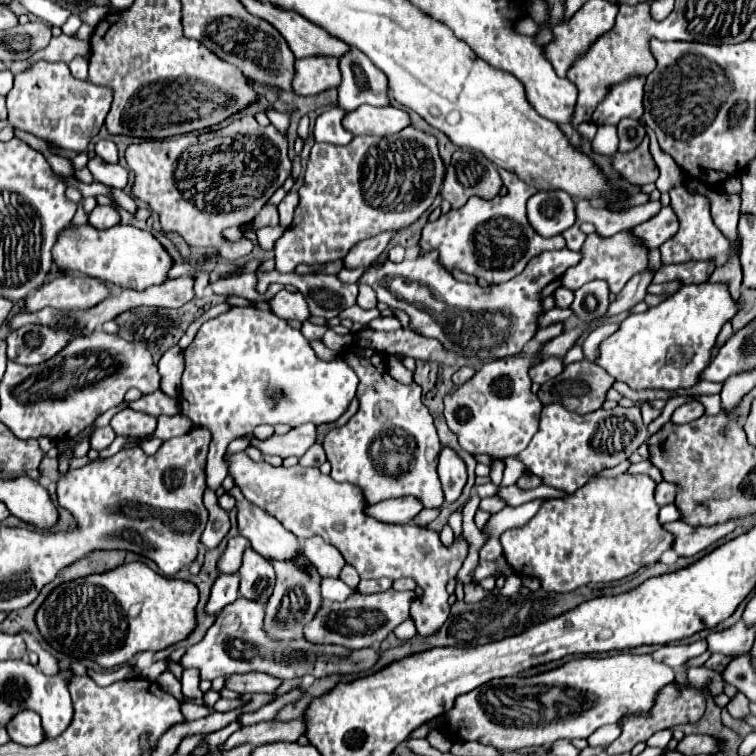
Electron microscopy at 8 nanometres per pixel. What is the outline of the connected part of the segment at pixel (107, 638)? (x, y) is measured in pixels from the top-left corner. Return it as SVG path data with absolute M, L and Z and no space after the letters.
M142 562L60 584L36 614L40 634L50 646L76 660L88 658L102 668L130 662L138 652L158 652L186 640L196 628L198 588L192 582L164 578Z

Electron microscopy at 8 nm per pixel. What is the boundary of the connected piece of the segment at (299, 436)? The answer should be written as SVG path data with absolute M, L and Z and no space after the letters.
M302 424L298 428L292 428L288 434L284 436L272 436L268 440L256 440L252 438L252 446L258 446L262 450L262 454L276 454L280 458L288 458L288 456L304 456L306 450L316 444L318 440L318 432L314 424Z

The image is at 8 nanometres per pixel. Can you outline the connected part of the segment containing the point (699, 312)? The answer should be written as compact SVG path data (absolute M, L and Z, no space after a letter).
M690 284L682 286L676 294L672 294L668 300L664 300L660 306L650 308L642 314L628 316L620 330L602 340L598 352L600 356L594 360L602 370L606 370L612 378L626 382L634 390L642 388L664 388L664 390L676 390L676 388L690 388L698 382L700 372L710 364L710 350L716 344L716 336L720 334L722 326L734 318L734 312L738 312L740 304L736 304L728 292L726 284Z

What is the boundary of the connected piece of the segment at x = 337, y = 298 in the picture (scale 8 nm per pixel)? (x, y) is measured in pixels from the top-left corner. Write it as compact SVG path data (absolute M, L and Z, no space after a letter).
M272 270L272 272L256 272L256 278L258 278L258 284L256 284L258 294L266 294L270 284L296 286L304 294L312 316L320 316L324 320L336 318L344 308L354 306L358 296L356 284L342 284L336 276L320 274L320 272L282 274L278 270Z

